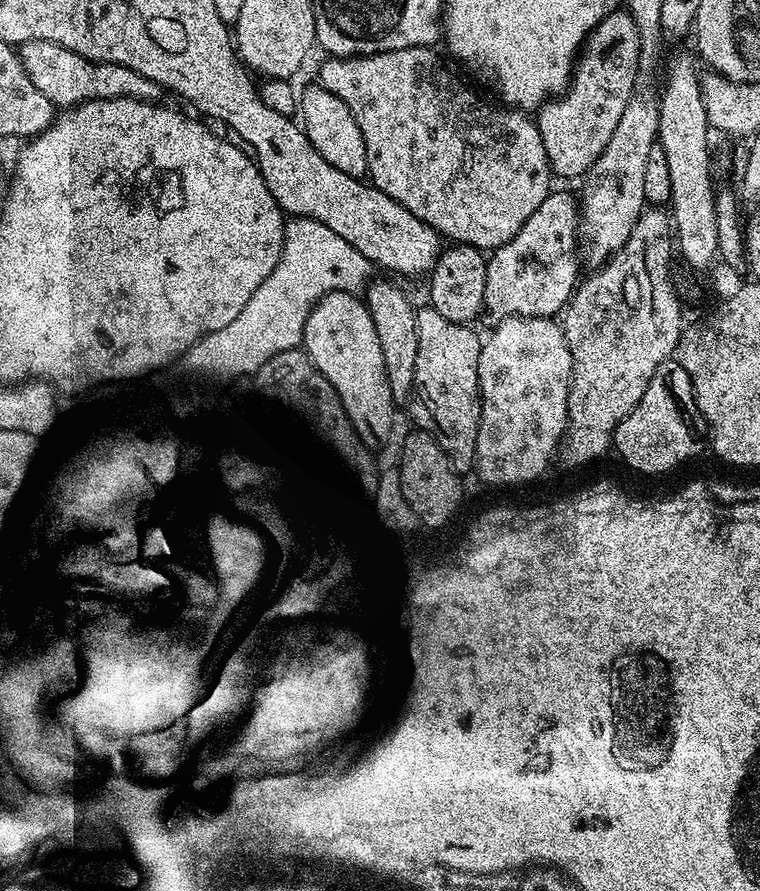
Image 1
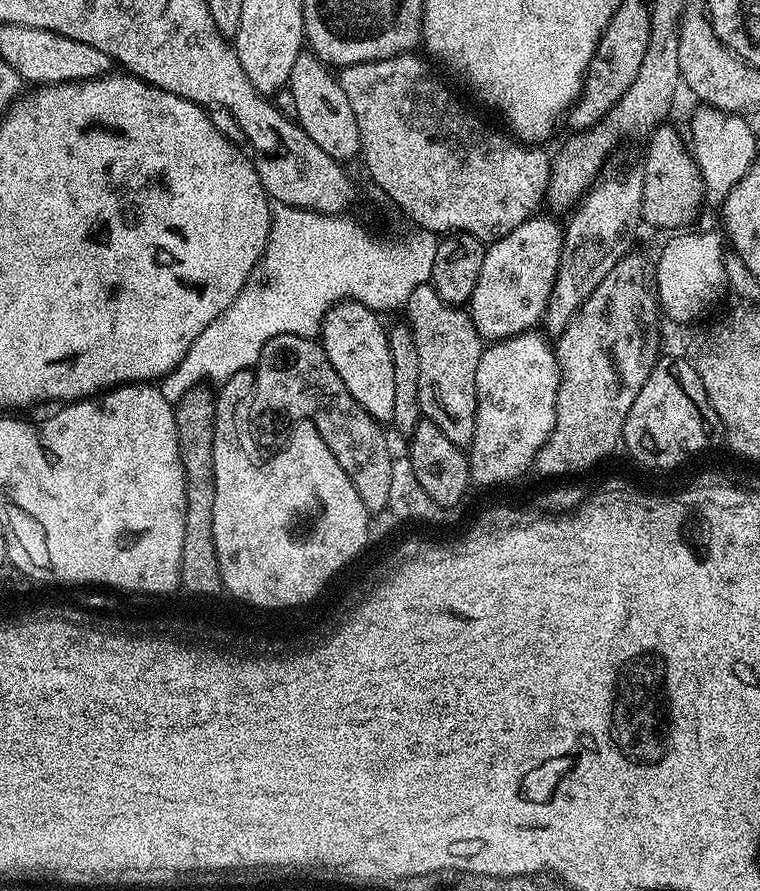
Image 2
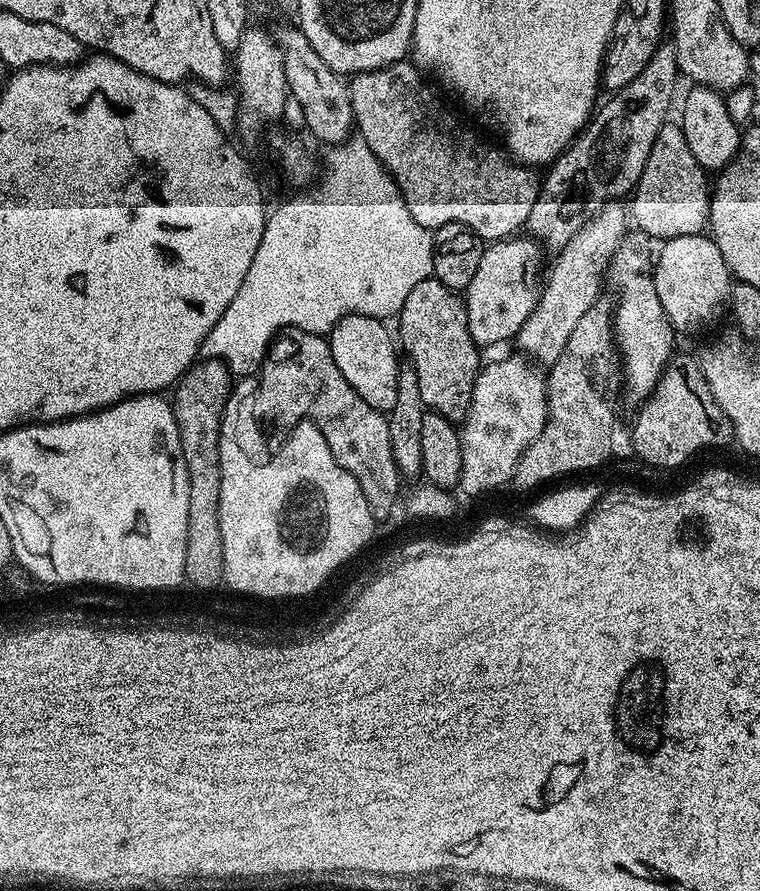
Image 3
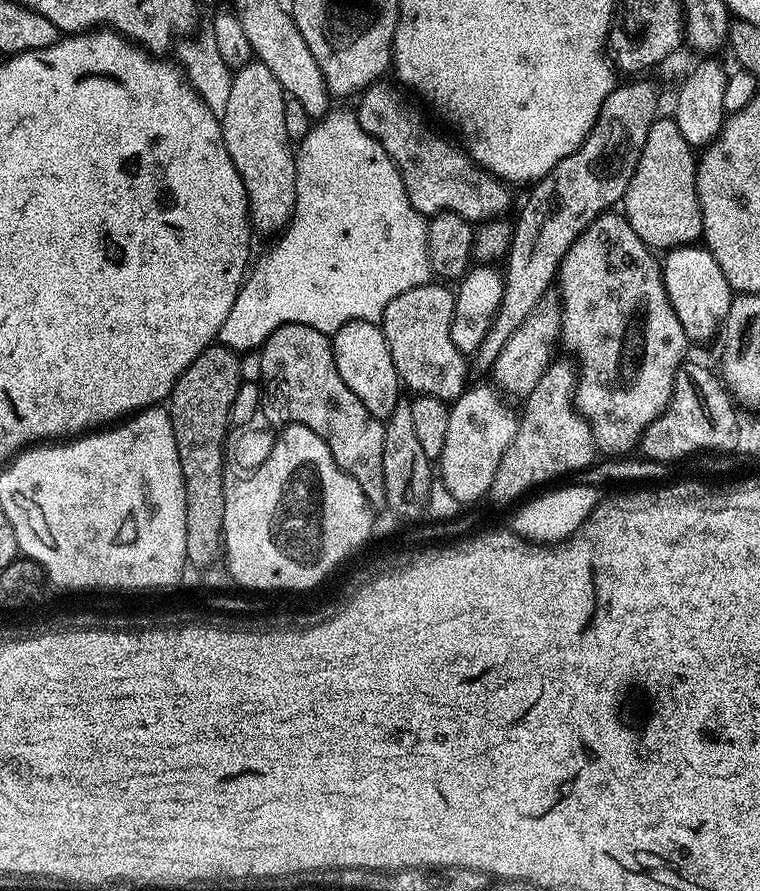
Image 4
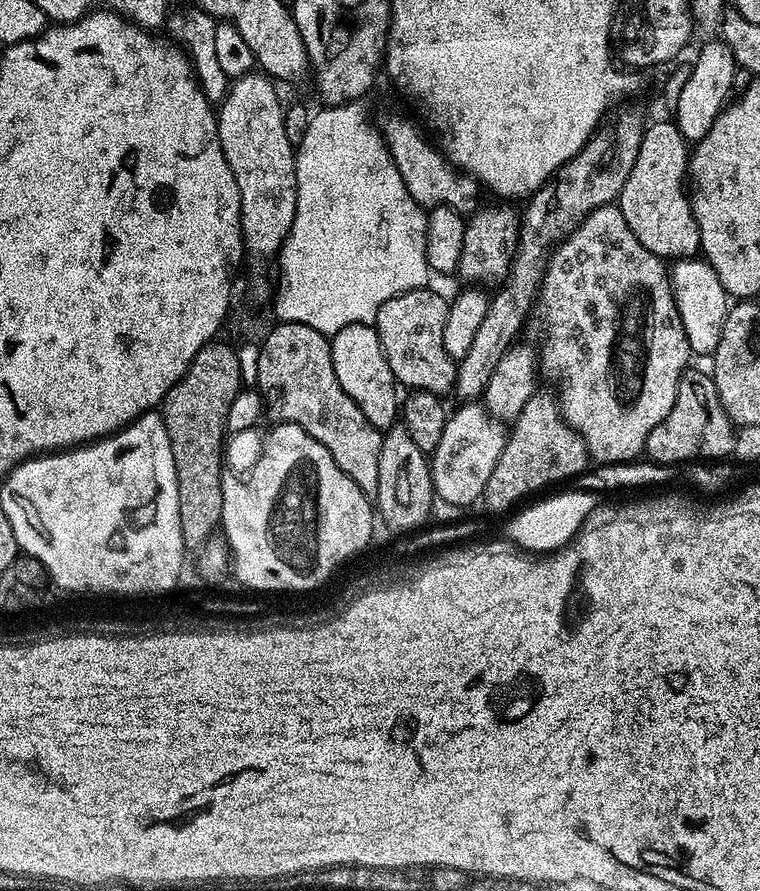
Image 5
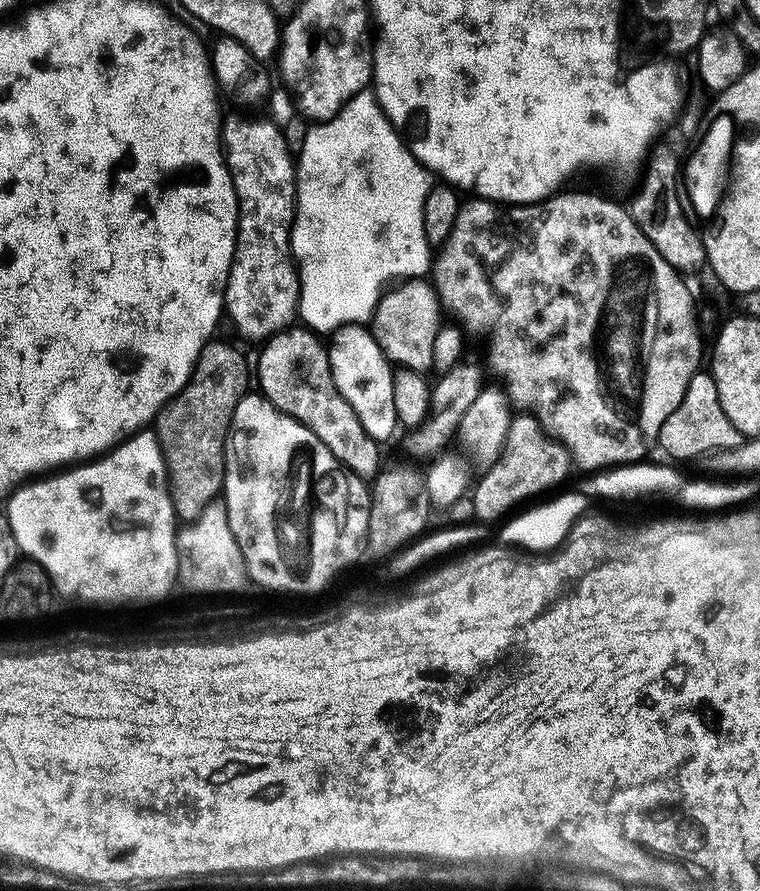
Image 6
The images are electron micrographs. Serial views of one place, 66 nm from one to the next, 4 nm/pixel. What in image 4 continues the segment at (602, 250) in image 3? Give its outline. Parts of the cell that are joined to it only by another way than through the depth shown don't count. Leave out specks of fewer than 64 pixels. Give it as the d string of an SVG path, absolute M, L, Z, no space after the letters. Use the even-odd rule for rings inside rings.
M555 294L543 296L534 306L534 310L530 310L522 326L518 326L518 330L510 334L506 346L502 346L498 358L490 365L493 376L491 379L498 380L512 392L521 392L521 394L532 392L538 378L542 378L542 374L554 362L554 357L557 355L555 354L556 343L558 345L561 343L563 326L564 313L561 297L558 298Z

